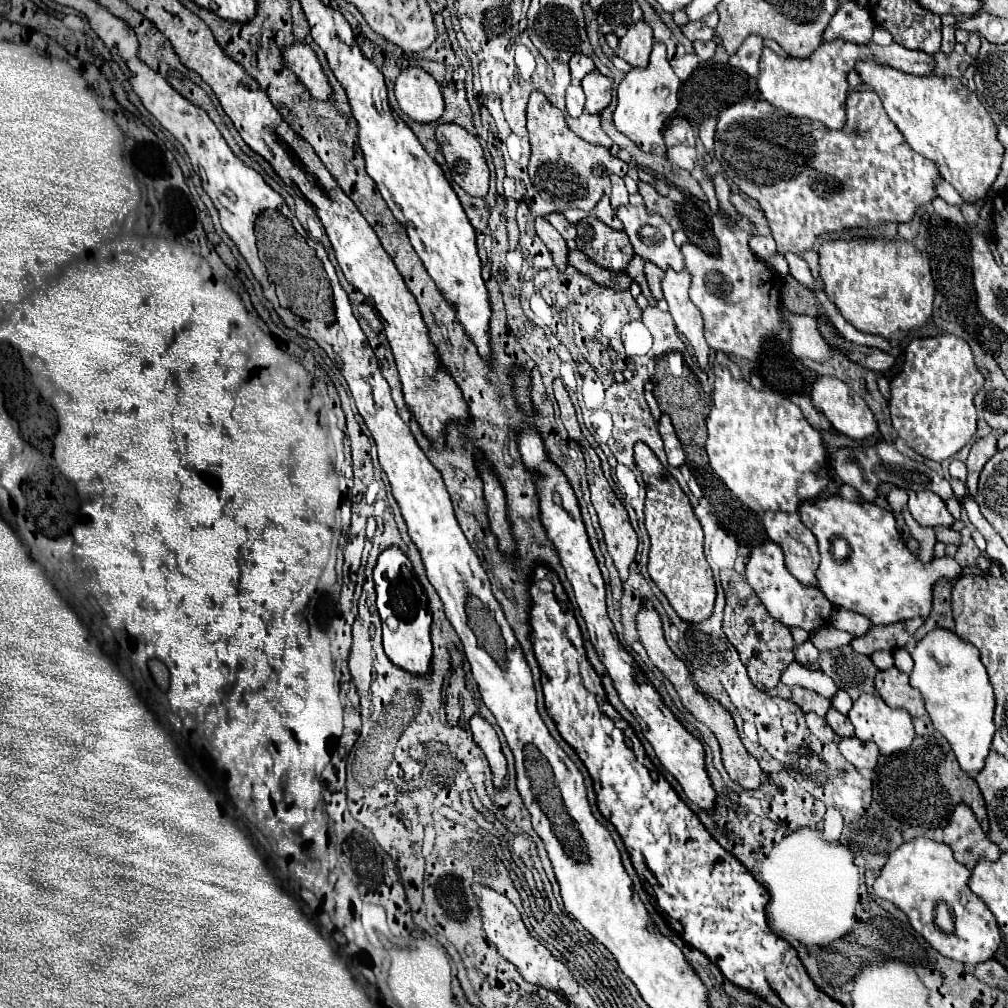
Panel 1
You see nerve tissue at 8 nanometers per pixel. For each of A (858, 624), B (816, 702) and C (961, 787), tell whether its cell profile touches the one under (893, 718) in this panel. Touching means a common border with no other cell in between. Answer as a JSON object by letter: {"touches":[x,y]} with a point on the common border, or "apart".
{"A":"apart","B":"apart","C":{"touches":[901,750]}}

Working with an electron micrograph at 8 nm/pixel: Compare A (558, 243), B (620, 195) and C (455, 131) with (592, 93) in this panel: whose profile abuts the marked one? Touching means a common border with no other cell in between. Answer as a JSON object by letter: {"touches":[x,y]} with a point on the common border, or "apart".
{"A":"apart","B":"apart","C":"apart"}

